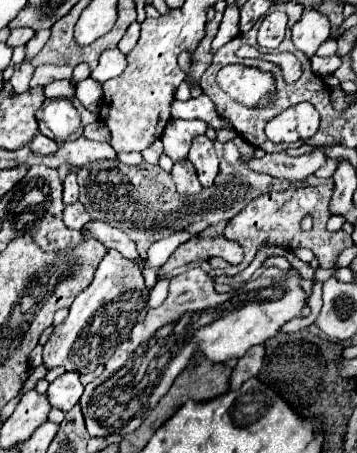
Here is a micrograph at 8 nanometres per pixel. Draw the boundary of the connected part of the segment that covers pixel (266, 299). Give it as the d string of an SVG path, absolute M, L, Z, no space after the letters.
M271 266L265 268L257 280L251 280L229 294L219 294L215 292L213 278L203 268L191 268L185 274L171 278L167 300L159 308L147 312L145 320L133 328L131 336L115 348L113 356L105 364L103 374L85 386L85 392L81 396L81 410L87 432L91 436L125 436L135 432L143 424L147 410L167 394L173 380L181 374L181 370L185 370L193 350L201 350L213 362L225 362L229 358L241 358L251 346L273 338L283 328L283 324L301 316L303 308L307 306L307 294L301 288L301 280L303 278L293 266L287 270Z

